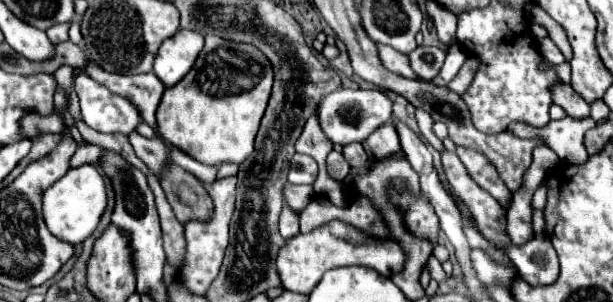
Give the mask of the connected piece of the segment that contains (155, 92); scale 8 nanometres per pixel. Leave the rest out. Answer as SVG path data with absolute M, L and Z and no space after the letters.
M88 56L88 70L84 70L84 72L86 72L90 78L94 78L96 82L100 82L102 86L106 86L110 92L132 100L132 104L138 106L142 120L148 122L152 128L156 128L154 112L156 112L158 102L160 102L160 98L162 98L164 84L156 78L154 72L138 74L138 76L110 74L110 72L100 70L100 66L96 66L96 64L90 60L90 56Z

